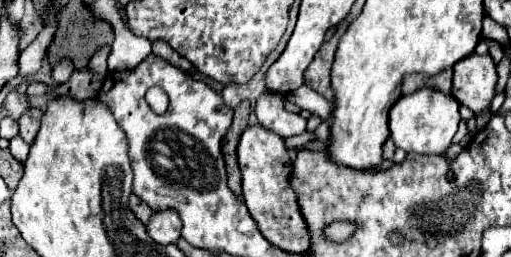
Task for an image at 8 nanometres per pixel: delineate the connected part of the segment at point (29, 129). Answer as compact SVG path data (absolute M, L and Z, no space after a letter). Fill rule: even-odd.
M29 108L17 120L19 122L19 136L27 144L33 144L33 140L37 136L37 130L39 130L39 124L41 124L41 116L43 116L43 112L39 108Z

